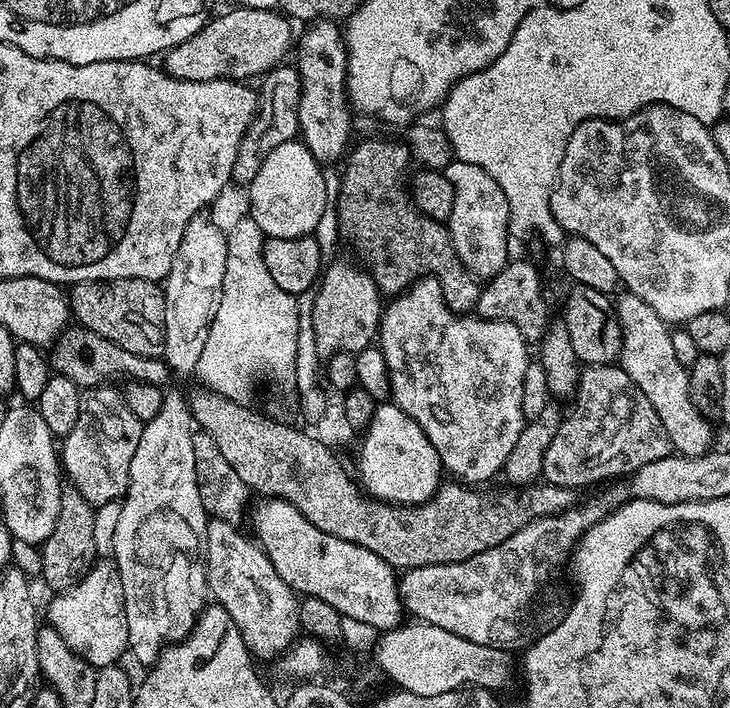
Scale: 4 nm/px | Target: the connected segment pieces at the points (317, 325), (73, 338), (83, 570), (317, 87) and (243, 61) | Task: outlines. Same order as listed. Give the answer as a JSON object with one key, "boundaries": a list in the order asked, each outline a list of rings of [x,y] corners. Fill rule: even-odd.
{"boundaries":[[[[348,262],[331,264],[325,267],[315,289],[317,292],[312,306],[308,308],[314,326],[316,348],[322,356],[331,356],[340,351],[360,354],[371,341],[373,343],[377,339],[384,309],[382,294],[371,273],[365,269],[360,270]]],[[[79,326],[69,327],[60,339],[51,345],[50,367],[55,375],[70,378],[70,382],[74,382],[81,390],[116,382],[112,380],[118,379],[119,376],[128,376],[124,378],[132,382],[159,386],[166,385],[168,376],[170,377],[170,369],[163,359],[130,354],[130,350],[122,350],[122,346],[114,346],[114,342]]],[[[65,483],[62,487],[62,506],[58,514],[58,522],[54,525],[54,531],[50,538],[46,538],[40,548],[42,566],[40,576],[53,589],[53,593],[65,592],[67,588],[73,588],[87,572],[97,563],[96,547],[94,546],[94,514],[95,507],[78,494],[78,490],[72,483]]],[[[322,19],[309,23],[304,33],[299,33],[298,43],[294,48],[294,67],[300,76],[300,101],[298,102],[298,122],[300,123],[299,139],[311,150],[314,159],[321,165],[329,166],[345,159],[352,140],[353,109],[348,102],[348,50],[346,36],[341,25],[335,20]]],[[[241,6],[233,12],[209,19],[186,42],[163,53],[163,71],[175,80],[214,82],[215,80],[251,81],[251,76],[263,77],[271,68],[283,65],[294,48],[293,25],[289,17],[276,10],[258,10]]]]}

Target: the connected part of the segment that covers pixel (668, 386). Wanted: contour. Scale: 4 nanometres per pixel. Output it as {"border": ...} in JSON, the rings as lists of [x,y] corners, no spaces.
{"border":[[[627,290],[621,291],[615,297],[614,303],[616,305],[616,317],[622,330],[619,367],[623,368],[624,375],[650,402],[655,419],[662,422],[666,432],[669,434],[669,440],[672,443],[673,449],[679,455],[697,457],[707,454],[713,447],[712,426],[714,424],[711,419],[705,419],[698,408],[694,406],[694,402],[691,401],[690,394],[688,393],[689,369],[684,368],[682,362],[678,362],[678,358],[674,358],[673,329],[665,320],[658,318],[658,314],[654,314],[654,310],[650,306],[646,306],[646,302],[642,302],[642,298],[638,298],[632,292]]]}

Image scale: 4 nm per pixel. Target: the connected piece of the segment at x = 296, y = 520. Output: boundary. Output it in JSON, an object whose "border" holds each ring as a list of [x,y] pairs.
{"border":[[[257,499],[251,505],[250,520],[251,516],[253,528],[251,531],[255,539],[270,558],[274,570],[278,570],[282,582],[290,585],[293,592],[301,597],[313,596],[328,602],[343,618],[366,622],[366,626],[376,629],[380,634],[399,629],[405,623],[406,611],[400,599],[397,569],[391,568],[386,561],[378,558],[378,554],[354,542],[346,542],[342,538],[334,538],[334,534],[318,530],[314,522],[307,520],[297,508],[290,506],[290,502],[285,500]]]}

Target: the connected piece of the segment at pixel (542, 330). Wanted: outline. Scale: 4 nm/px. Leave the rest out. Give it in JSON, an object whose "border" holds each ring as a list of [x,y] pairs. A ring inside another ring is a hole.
{"border":[[[516,260],[504,265],[499,274],[492,277],[480,289],[480,297],[474,309],[482,320],[501,320],[518,326],[518,330],[529,342],[543,340],[550,327],[548,300],[544,297],[544,284],[540,272],[528,260]]]}

